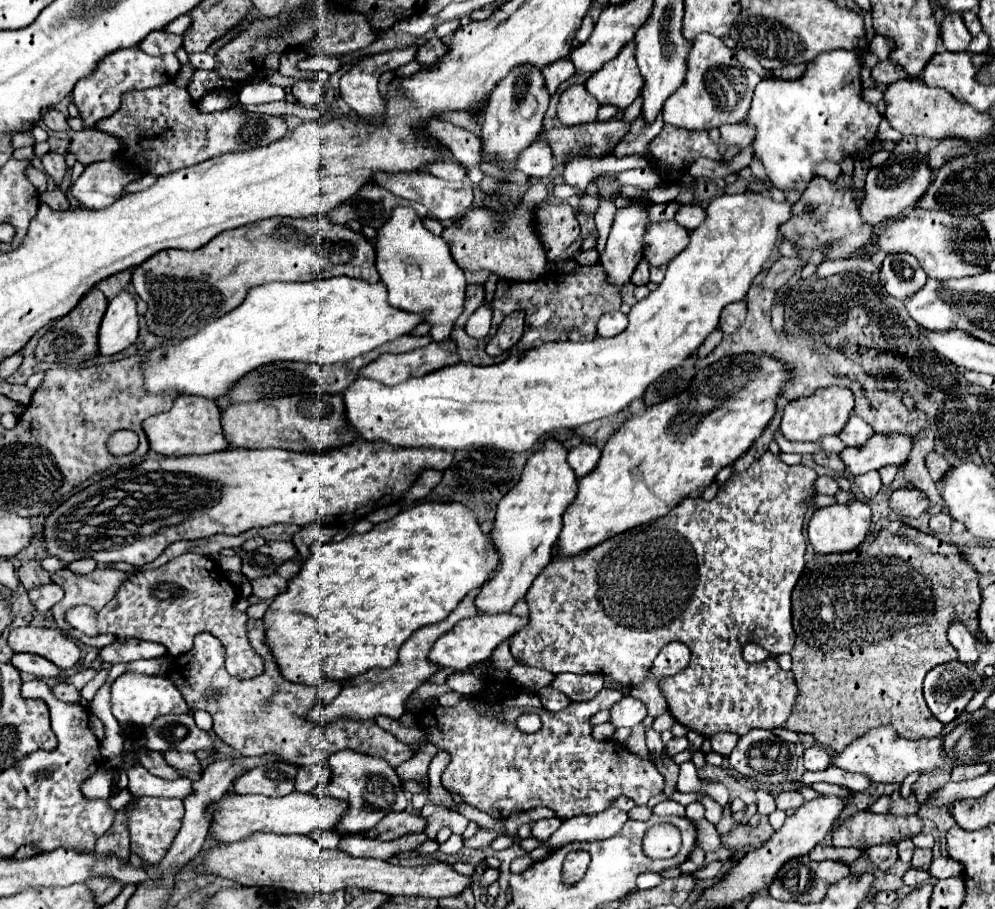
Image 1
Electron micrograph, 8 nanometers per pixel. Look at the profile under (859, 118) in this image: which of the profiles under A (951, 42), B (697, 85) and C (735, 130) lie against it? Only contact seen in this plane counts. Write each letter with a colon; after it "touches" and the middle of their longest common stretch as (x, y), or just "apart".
A: apart
B: touches (751, 100)
C: touches (754, 129)

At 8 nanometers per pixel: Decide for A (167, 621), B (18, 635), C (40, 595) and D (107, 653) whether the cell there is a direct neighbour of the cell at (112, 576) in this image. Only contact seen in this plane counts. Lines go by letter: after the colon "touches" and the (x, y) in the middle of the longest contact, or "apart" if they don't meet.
A: touches (81, 630)
B: touches (68, 635)
C: touches (63, 593)
D: touches (107, 645)

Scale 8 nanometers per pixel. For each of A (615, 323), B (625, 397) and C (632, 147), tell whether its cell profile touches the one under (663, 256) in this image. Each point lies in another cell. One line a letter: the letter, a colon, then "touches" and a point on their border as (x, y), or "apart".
A: apart
B: touches (680, 251)
C: apart

